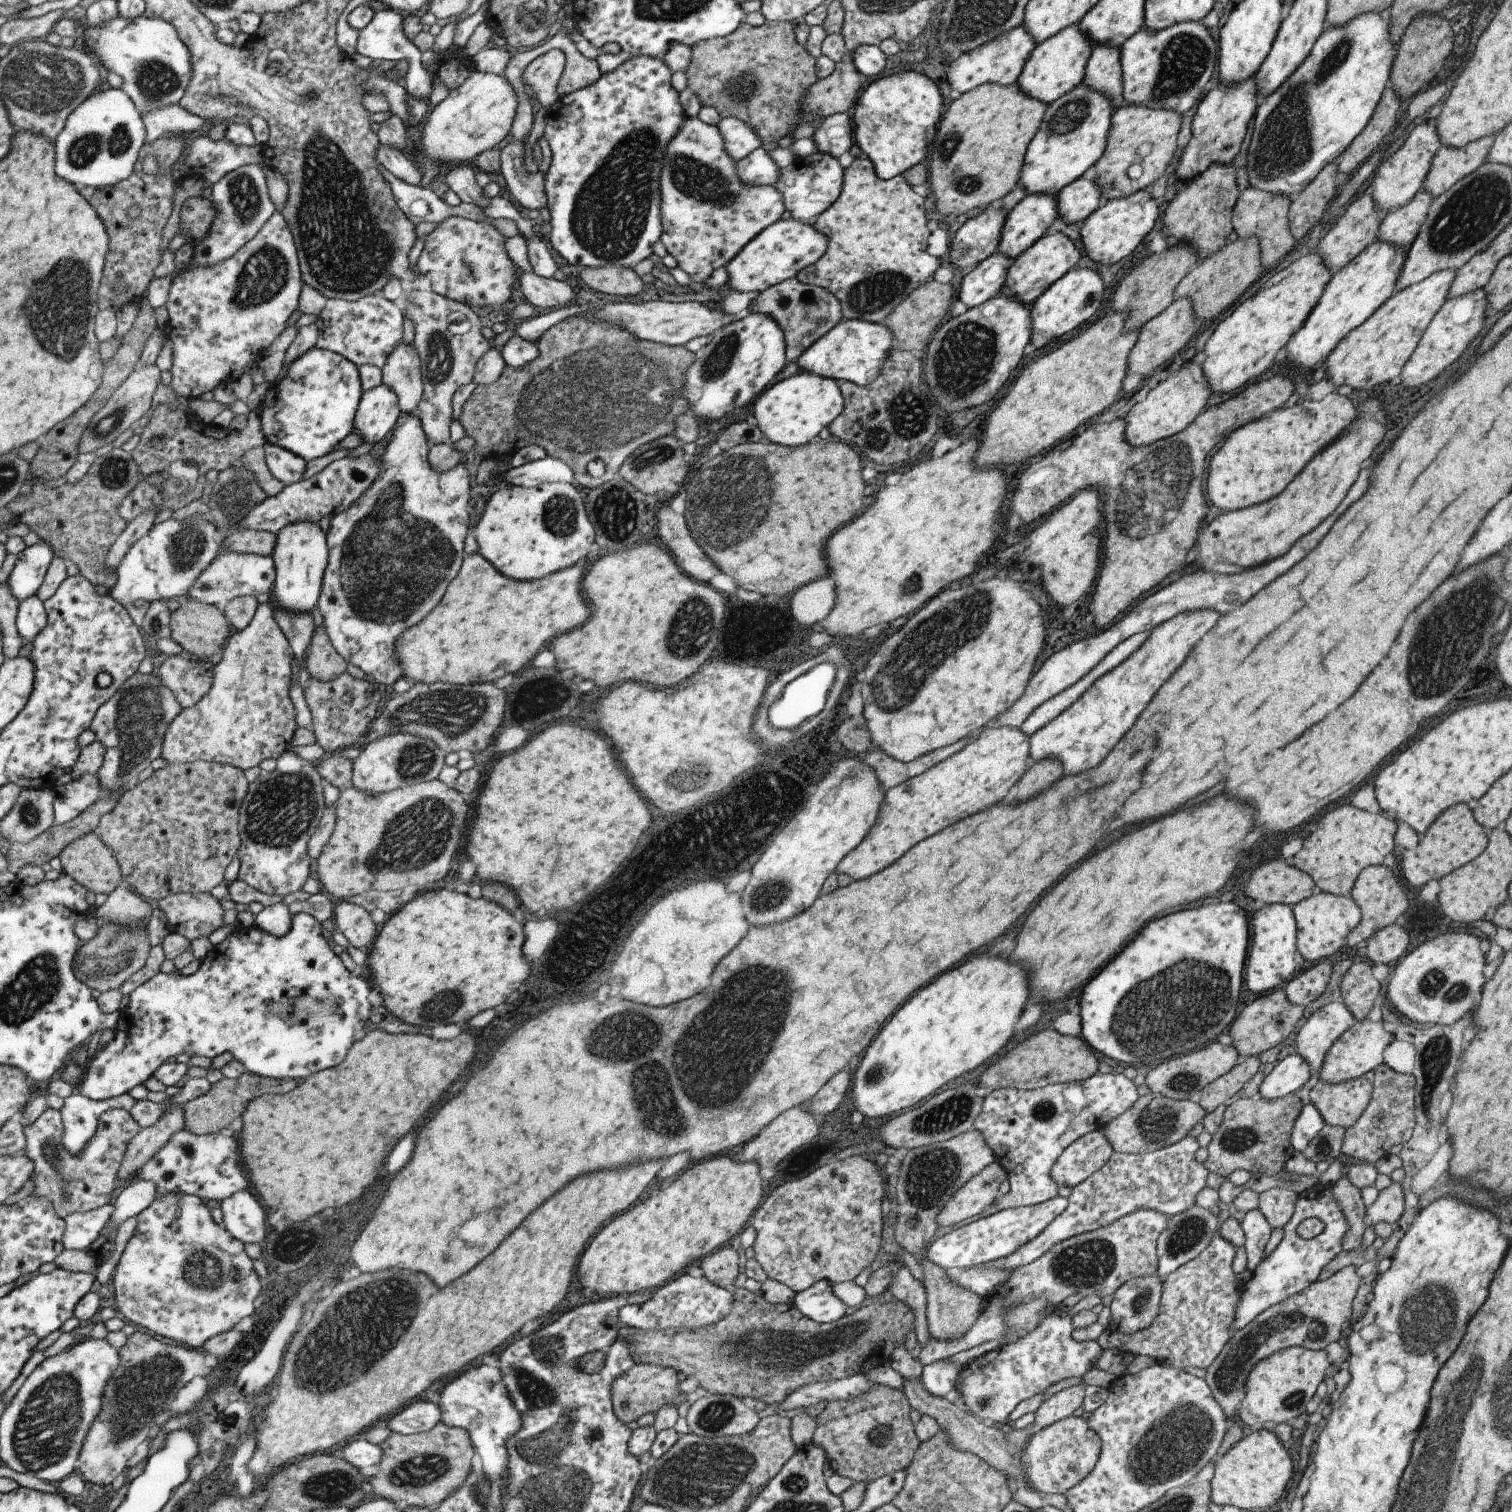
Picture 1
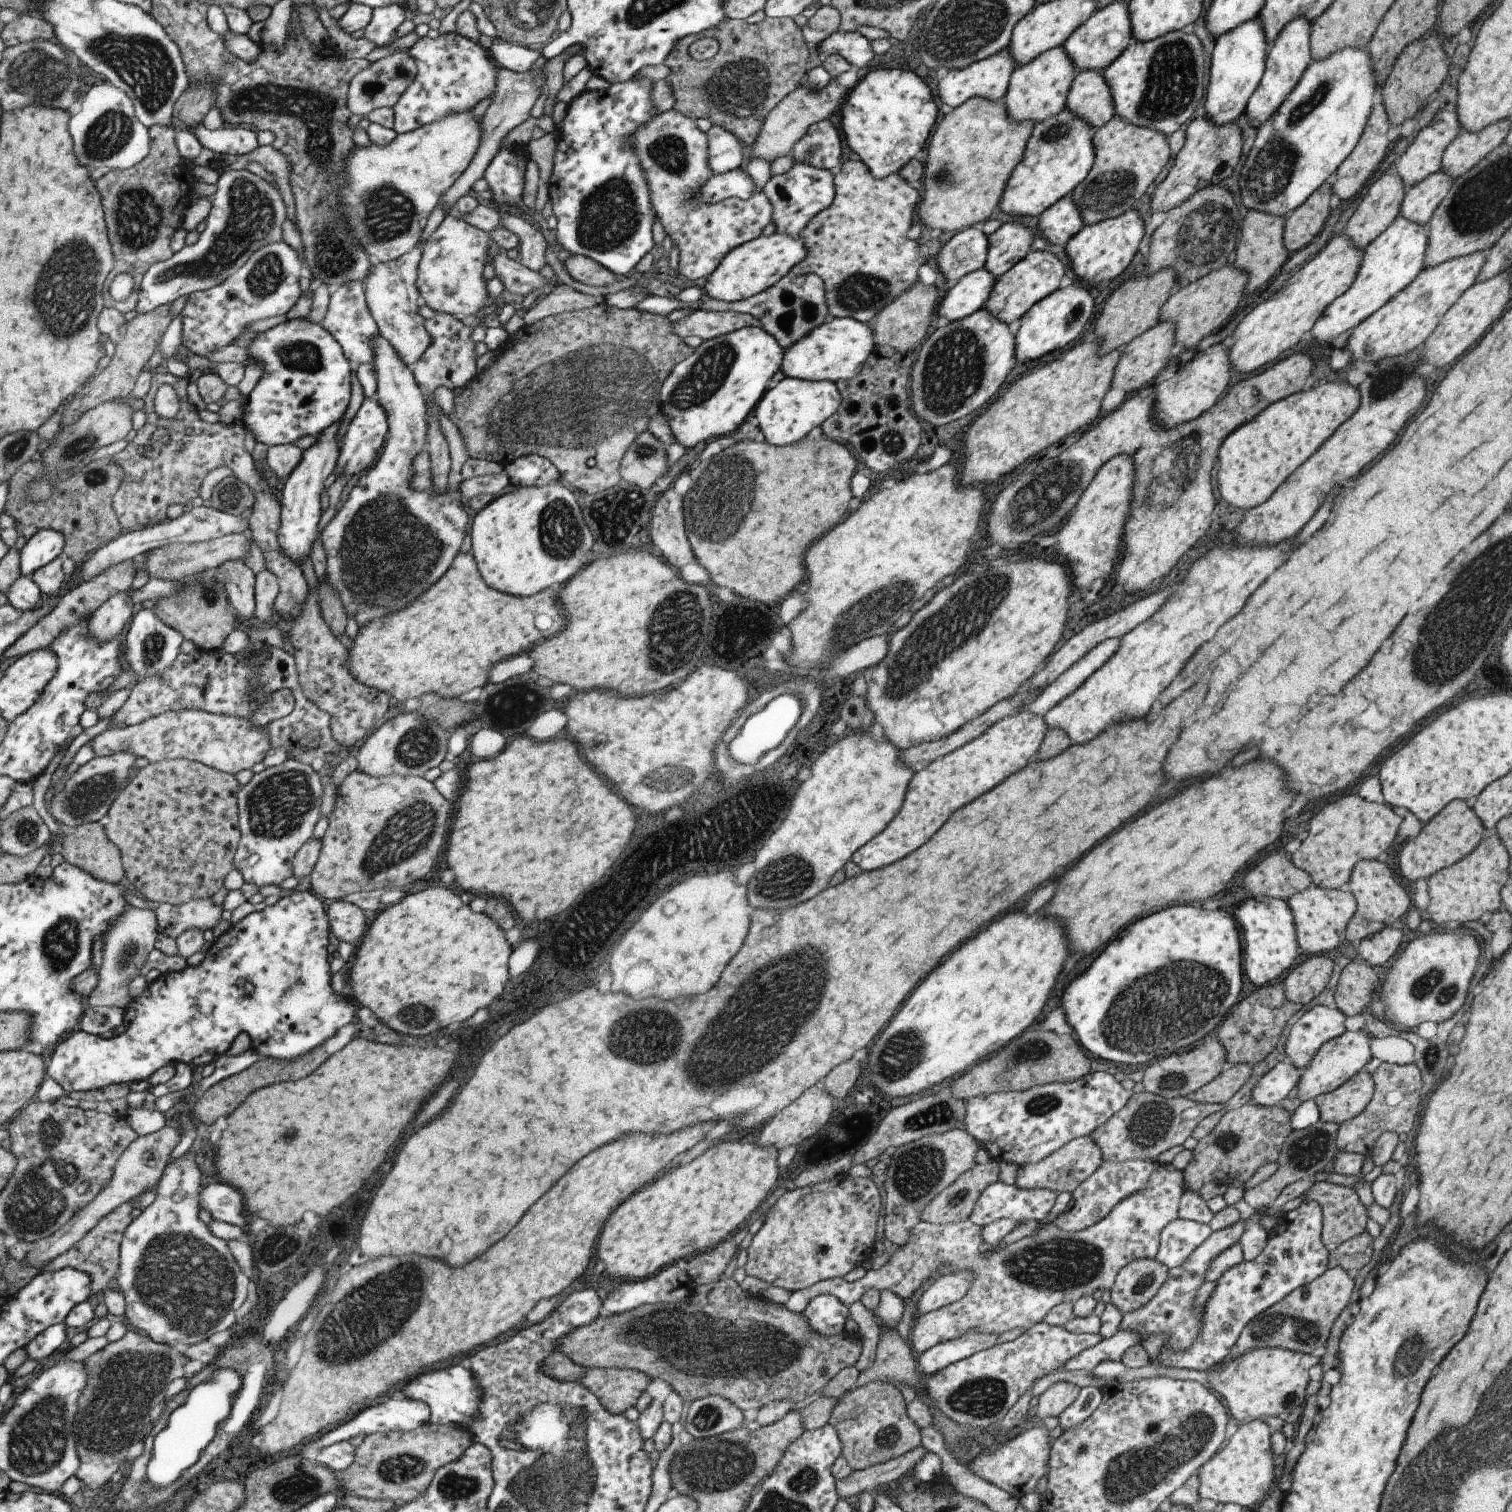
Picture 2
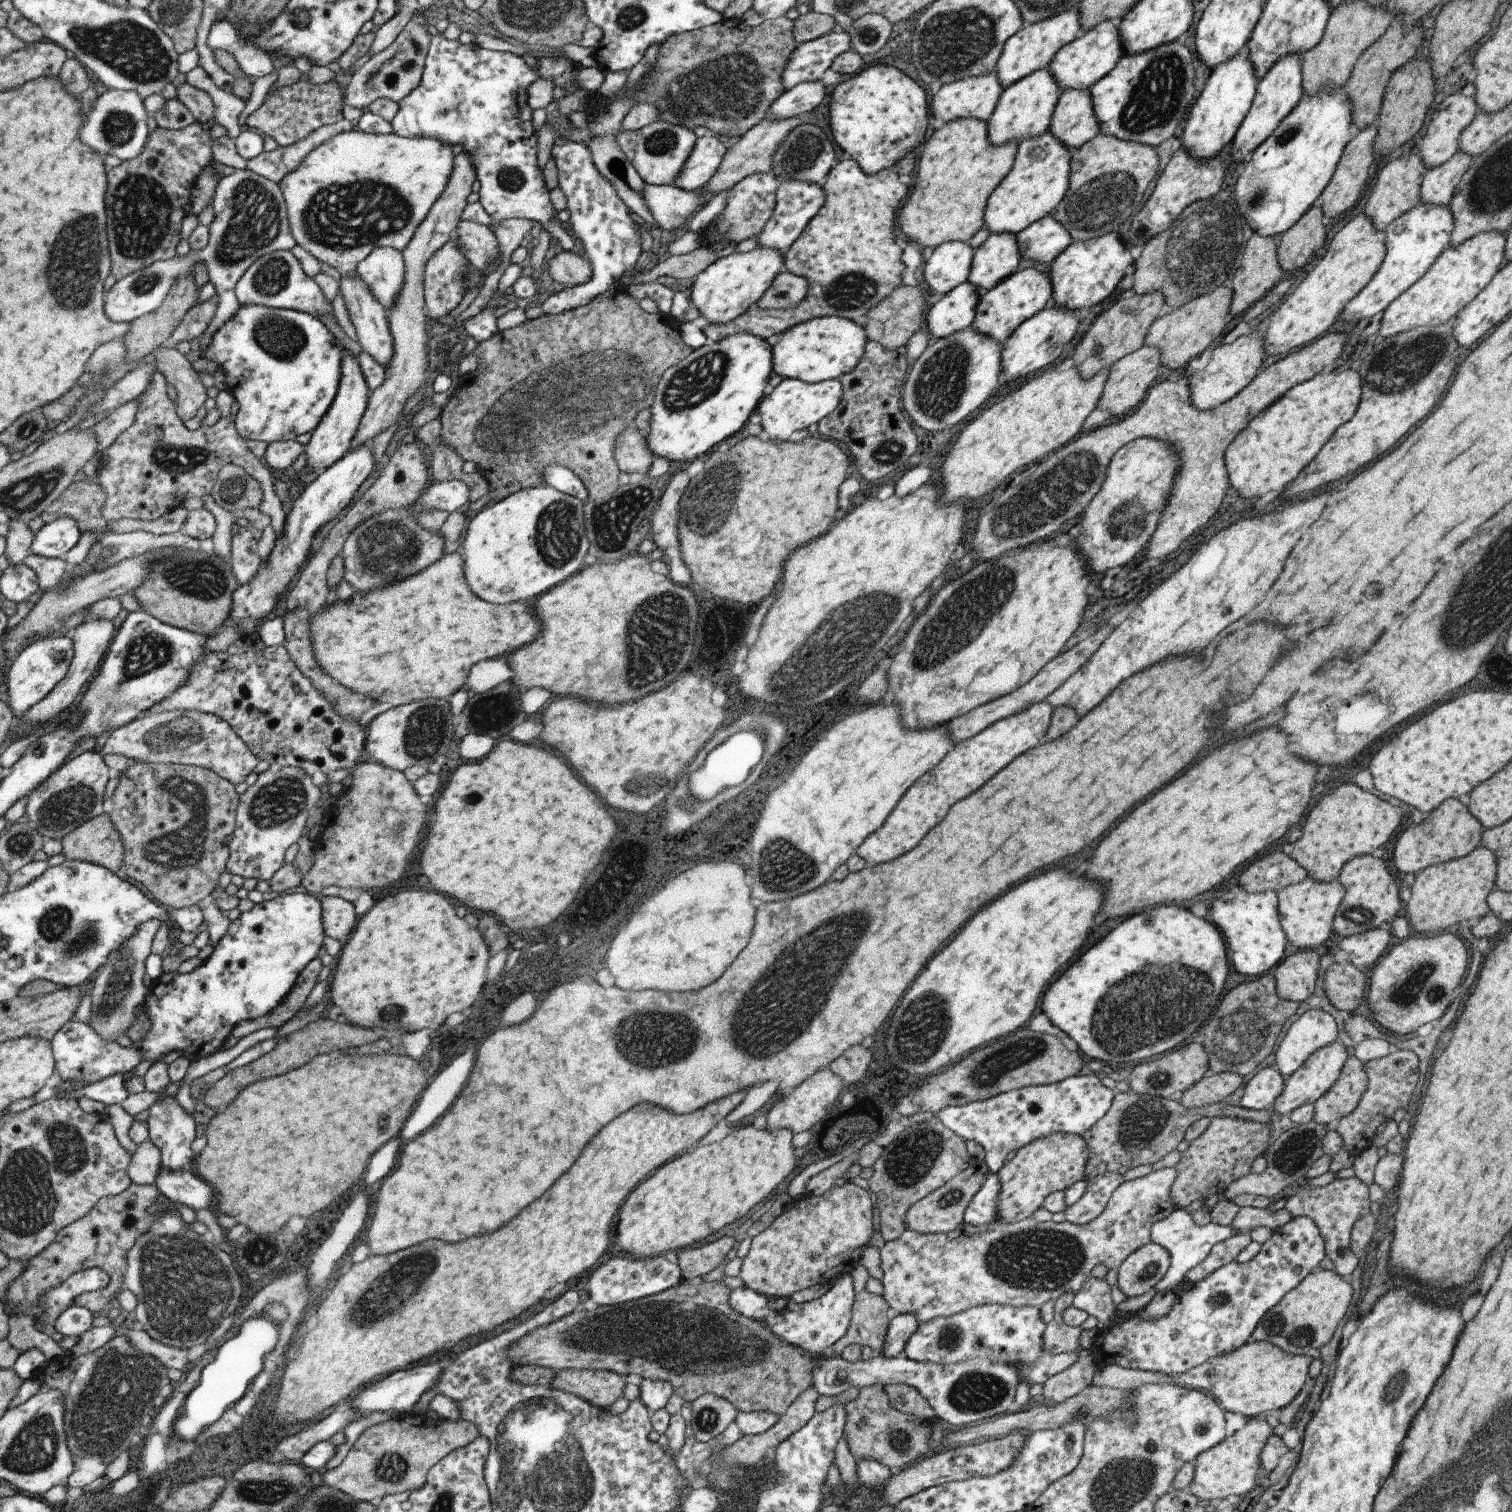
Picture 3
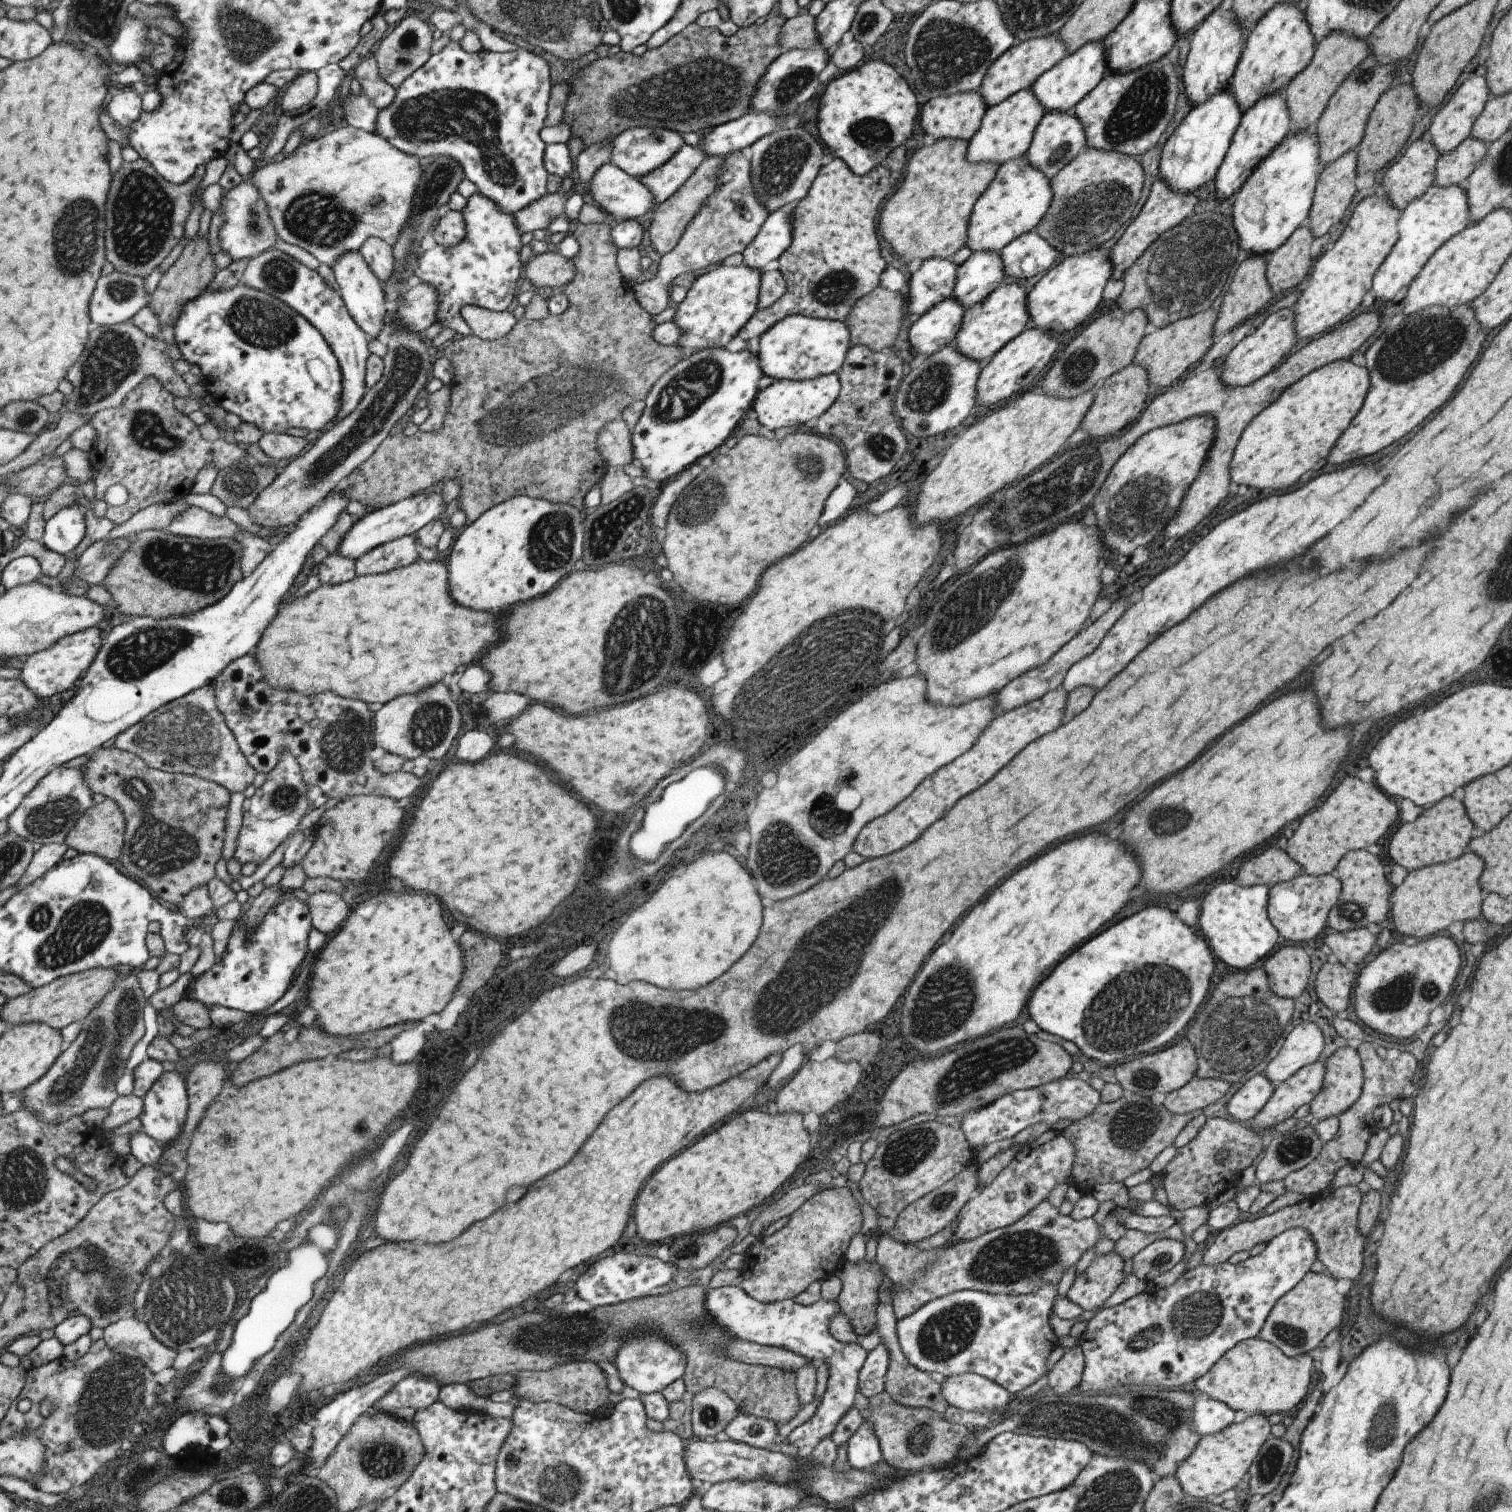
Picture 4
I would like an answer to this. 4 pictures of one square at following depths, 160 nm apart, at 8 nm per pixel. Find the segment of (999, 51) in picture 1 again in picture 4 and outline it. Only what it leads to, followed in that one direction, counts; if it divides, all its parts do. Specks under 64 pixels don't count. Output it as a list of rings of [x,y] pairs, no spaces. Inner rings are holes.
[[[978,91],[938,96],[921,106],[918,123],[923,134],[934,140],[968,141],[977,129],[987,108]]]

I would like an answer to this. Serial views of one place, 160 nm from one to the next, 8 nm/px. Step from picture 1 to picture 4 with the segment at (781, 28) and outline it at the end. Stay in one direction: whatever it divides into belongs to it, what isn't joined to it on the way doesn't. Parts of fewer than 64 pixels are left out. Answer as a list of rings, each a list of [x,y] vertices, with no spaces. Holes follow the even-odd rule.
[[[774,12],[763,24],[737,28],[731,36],[722,36],[715,28],[699,27],[694,22],[671,36],[659,48],[647,49],[642,56],[619,51],[613,56],[597,59],[573,76],[560,123],[571,128],[570,138],[582,139],[585,149],[632,127],[663,128],[681,134],[694,132],[702,135],[715,126],[747,115],[749,100],[759,78],[769,63],[784,52],[778,44],[784,22],[785,19]]]

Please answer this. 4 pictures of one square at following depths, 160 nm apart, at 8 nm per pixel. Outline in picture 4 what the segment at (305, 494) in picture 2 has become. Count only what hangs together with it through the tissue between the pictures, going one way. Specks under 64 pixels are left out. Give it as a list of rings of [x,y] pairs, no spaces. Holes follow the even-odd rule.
[[[273,248],[255,257],[248,263],[241,281],[251,288],[268,292],[281,299],[315,325],[328,344],[333,344],[333,352],[337,352],[336,360],[341,360],[341,368],[345,368],[345,400],[341,400],[337,414],[329,424],[325,424],[325,428],[321,428],[320,433],[329,430],[332,426],[337,426],[337,422],[341,422],[356,410],[357,404],[367,393],[364,378],[365,364],[370,354],[367,350],[369,337],[349,316],[344,302],[341,302],[341,298],[337,298],[337,292],[323,282],[321,274],[303,266],[301,262],[297,262],[285,252]]]

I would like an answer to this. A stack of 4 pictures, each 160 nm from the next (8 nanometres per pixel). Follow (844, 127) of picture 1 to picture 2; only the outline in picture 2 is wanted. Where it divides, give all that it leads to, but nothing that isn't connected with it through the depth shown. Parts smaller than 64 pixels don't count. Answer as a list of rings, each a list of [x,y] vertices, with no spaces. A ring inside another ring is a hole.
[[[828,119],[811,124],[791,148],[789,155],[795,163],[805,162],[808,166],[832,173],[843,162],[839,134]]]

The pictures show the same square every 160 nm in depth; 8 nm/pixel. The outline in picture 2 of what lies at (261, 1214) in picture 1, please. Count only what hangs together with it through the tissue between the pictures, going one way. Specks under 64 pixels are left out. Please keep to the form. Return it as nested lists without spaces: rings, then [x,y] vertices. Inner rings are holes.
[[[210,1184],[199,1194],[199,1202],[201,1209],[207,1210],[219,1222],[240,1228],[250,1223],[249,1214],[245,1214],[243,1194],[231,1184]]]

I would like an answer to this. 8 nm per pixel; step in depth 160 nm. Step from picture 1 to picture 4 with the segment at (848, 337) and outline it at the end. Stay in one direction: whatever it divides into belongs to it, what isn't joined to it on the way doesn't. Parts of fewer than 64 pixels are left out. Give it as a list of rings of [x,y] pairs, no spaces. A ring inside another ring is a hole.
[[[786,314],[759,338],[756,354],[763,375],[777,380],[802,381],[835,373],[843,364],[849,348],[848,330],[842,321]]]

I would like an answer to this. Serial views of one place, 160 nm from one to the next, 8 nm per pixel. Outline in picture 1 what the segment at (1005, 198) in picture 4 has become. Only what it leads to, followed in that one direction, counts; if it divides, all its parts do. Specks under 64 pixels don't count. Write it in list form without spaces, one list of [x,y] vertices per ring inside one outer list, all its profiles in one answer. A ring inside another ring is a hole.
[[[1083,84],[1053,100],[1047,105],[1039,129],[1026,148],[1017,186],[1023,188],[1025,195],[1057,195],[1067,184],[1089,173],[1105,149],[1115,110],[1101,92]]]

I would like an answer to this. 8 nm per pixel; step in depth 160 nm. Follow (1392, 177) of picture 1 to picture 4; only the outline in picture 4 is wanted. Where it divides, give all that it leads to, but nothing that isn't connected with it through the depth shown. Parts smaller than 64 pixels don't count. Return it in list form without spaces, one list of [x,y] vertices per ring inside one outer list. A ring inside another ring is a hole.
[[[1470,74],[1464,82],[1457,86],[1449,100],[1439,110],[1436,110],[1425,137],[1438,150],[1439,154],[1441,151],[1453,150],[1462,140],[1470,136],[1474,120],[1481,114],[1484,104],[1490,95],[1486,78]]]

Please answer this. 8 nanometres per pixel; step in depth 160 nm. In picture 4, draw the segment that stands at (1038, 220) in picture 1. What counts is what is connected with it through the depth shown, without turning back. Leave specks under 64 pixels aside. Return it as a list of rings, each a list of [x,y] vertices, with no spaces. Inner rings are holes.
[[[973,251],[955,271],[950,298],[963,309],[980,303],[1003,280],[998,252]]]

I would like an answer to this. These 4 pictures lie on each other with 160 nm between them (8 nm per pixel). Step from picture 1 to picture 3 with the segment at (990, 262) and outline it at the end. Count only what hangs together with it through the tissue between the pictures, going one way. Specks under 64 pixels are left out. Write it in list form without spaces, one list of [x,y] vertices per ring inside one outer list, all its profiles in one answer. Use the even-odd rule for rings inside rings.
[[[963,282],[955,286],[935,304],[927,307],[924,316],[927,330],[939,339],[967,328],[973,322],[978,300],[977,288],[973,284]]]

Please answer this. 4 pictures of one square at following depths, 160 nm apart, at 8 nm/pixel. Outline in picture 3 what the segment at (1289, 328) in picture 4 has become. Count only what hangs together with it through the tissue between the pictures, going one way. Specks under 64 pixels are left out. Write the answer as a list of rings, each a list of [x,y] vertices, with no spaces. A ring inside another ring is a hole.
[[[1264,322],[1253,327],[1250,334],[1243,334],[1233,342],[1227,341],[1214,345],[1207,365],[1189,376],[1189,404],[1195,410],[1217,408],[1253,380],[1266,358],[1263,352],[1263,326],[1265,326]]]

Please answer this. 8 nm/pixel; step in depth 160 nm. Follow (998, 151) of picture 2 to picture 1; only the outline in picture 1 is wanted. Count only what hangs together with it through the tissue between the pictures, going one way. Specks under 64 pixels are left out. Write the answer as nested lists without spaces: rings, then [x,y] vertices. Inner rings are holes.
[[[1017,82],[1009,86],[986,83],[963,92],[943,110],[943,118],[936,127],[934,139],[928,153],[929,166],[926,186],[935,197],[935,212],[942,218],[949,214],[959,216],[970,210],[982,209],[1000,202],[1018,185],[1021,166],[1029,142],[1039,129],[1047,104],[1029,98],[1017,88]]]

